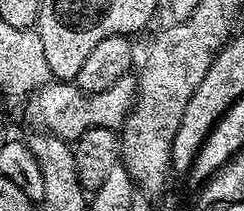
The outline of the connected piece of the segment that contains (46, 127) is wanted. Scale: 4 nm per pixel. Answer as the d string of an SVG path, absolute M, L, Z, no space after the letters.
M128 73L106 90L94 94L86 94L69 80L50 80L45 85L37 87L28 101L30 100L29 110L33 113L34 120L41 125L38 127L42 131L60 138L64 134L74 134L78 138L91 128L107 128L116 131L122 127L125 118L128 117L133 108L136 97L137 79L132 73Z

